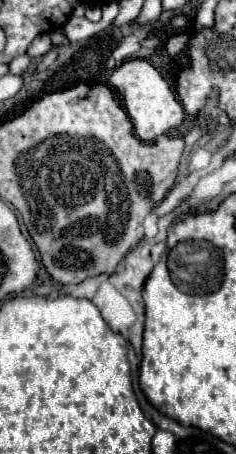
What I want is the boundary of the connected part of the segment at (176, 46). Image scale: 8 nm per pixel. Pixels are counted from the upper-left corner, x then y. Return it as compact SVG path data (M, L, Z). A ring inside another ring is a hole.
M177 34L177 36L169 38L169 42L167 42L167 52L169 52L171 56L183 56L183 54L187 54L187 40L189 40L187 34Z

